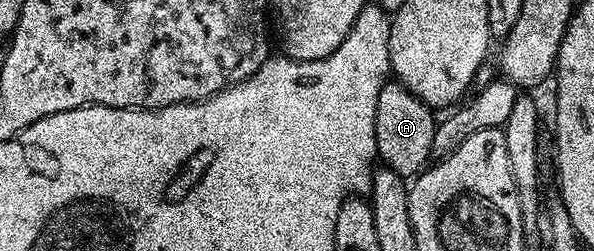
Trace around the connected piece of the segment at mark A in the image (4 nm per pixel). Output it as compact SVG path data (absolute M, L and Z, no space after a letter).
M388 81L380 89L380 101L376 101L376 145L378 146L378 159L389 170L403 177L414 177L431 162L432 137L436 126L435 112L424 100L418 99L406 88L403 83Z

